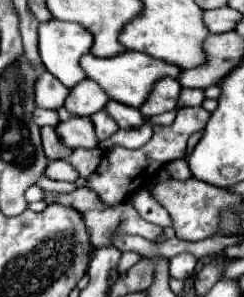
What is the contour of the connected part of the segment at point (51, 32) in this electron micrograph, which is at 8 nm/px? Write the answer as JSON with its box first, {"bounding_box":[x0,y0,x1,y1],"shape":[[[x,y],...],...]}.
{"bounding_box":[39,19,93,89],"shape":[[[51,19],[51,21],[39,25],[39,55],[41,55],[41,61],[43,61],[45,69],[69,89],[75,87],[79,81],[83,81],[87,77],[83,73],[81,65],[79,65],[79,59],[85,53],[89,53],[91,45],[93,45],[93,35],[77,23],[65,23],[65,21]]]}

